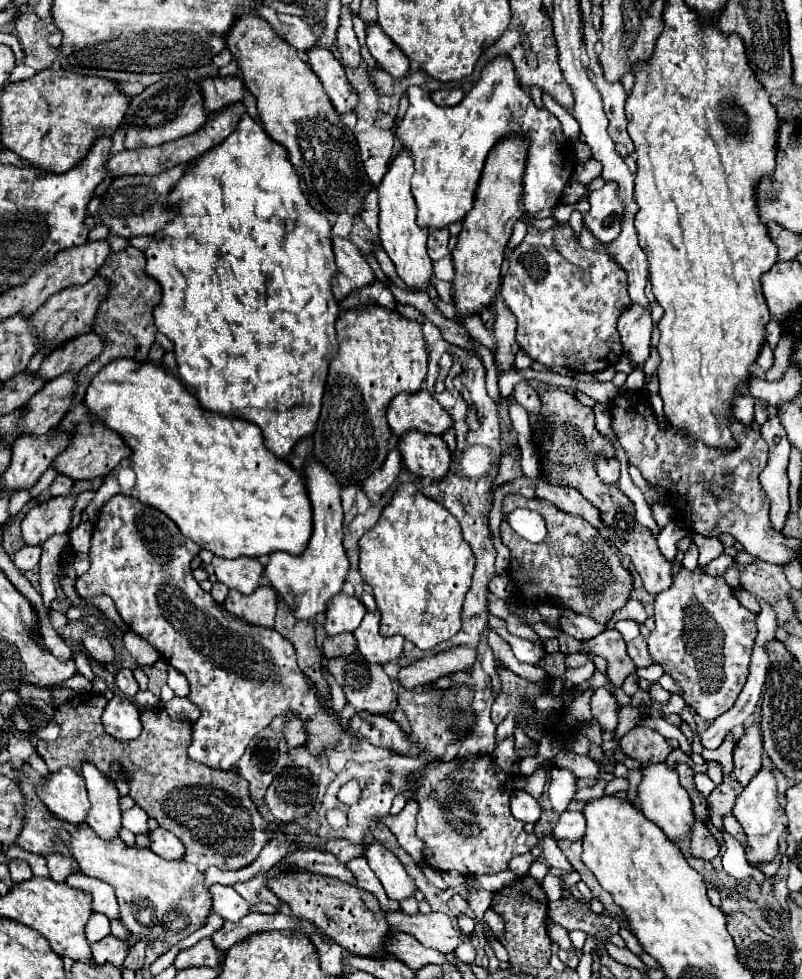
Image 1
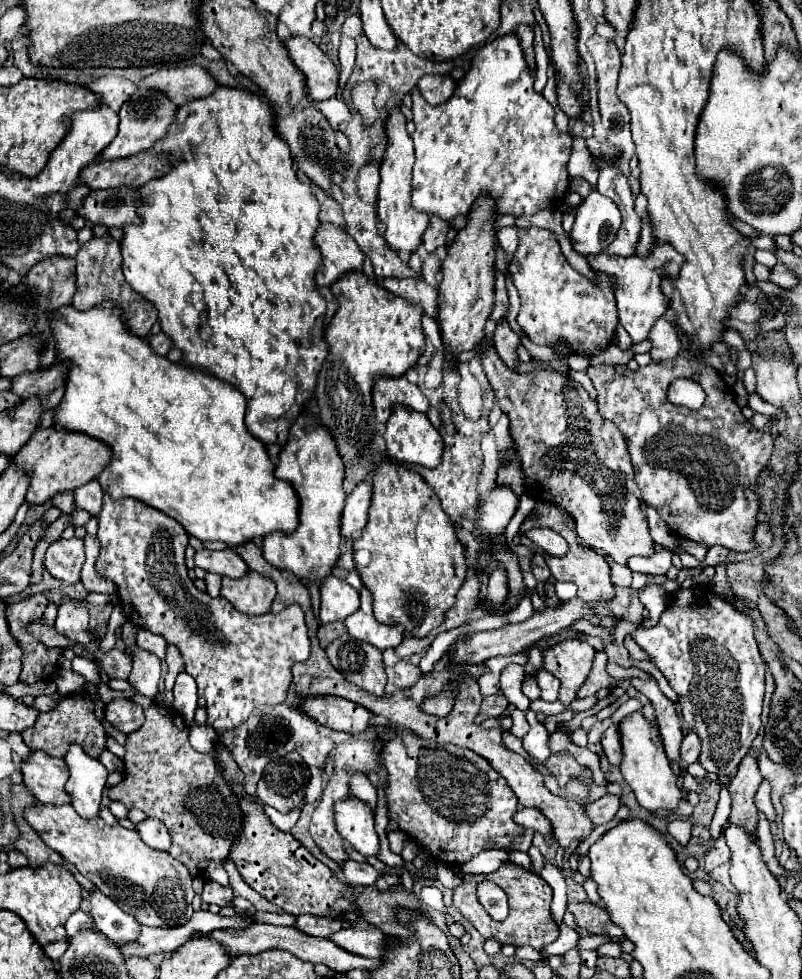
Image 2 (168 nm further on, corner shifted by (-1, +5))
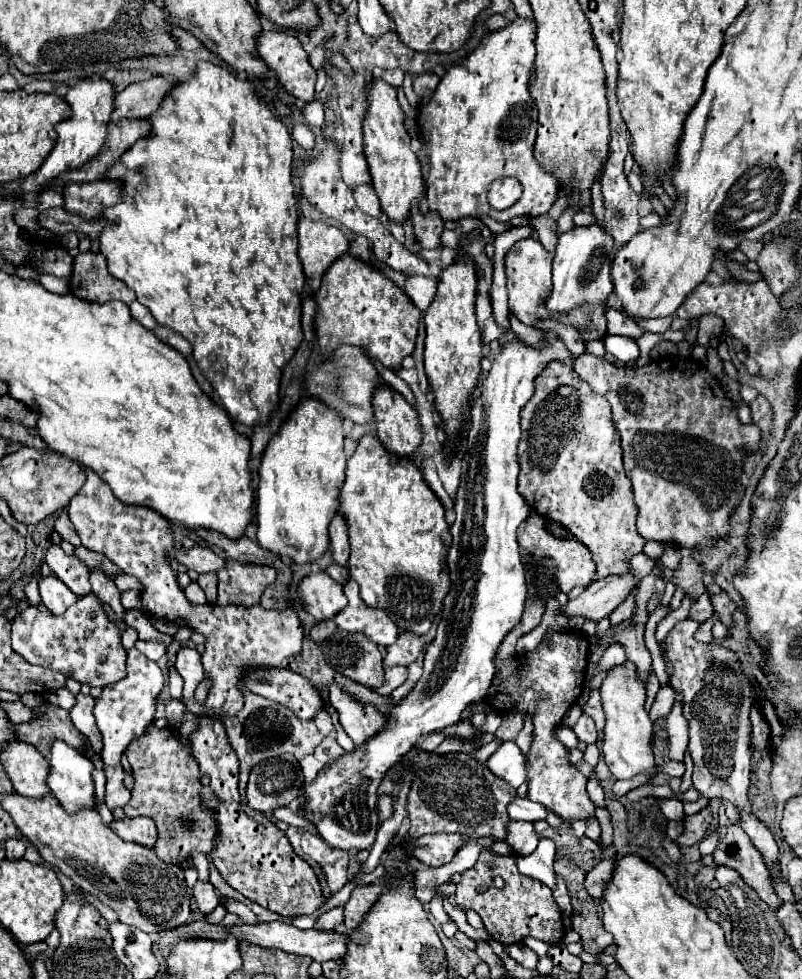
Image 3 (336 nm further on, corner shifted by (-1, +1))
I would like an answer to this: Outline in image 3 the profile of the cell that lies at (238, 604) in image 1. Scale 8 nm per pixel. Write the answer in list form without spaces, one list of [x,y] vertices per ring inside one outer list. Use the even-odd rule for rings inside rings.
[[[226,560],[226,566],[218,570],[218,606],[244,604],[254,606],[266,586],[276,580],[276,570],[266,564],[242,564],[238,560]]]

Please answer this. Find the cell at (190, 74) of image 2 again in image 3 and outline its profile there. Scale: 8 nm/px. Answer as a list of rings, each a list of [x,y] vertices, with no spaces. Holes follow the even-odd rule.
[[[162,76],[150,78],[146,82],[136,82],[124,88],[120,94],[116,94],[116,106],[112,112],[112,120],[122,118],[148,118],[150,112],[156,112],[162,98],[166,96],[168,88],[172,88],[174,82],[166,80]]]

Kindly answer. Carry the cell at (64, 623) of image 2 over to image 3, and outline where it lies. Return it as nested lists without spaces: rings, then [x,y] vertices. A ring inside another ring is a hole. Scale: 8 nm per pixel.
[[[54,574],[42,576],[38,580],[38,590],[44,606],[50,608],[50,612],[54,614],[62,614],[70,604],[74,604],[74,600],[78,600],[78,596],[70,592],[70,588],[66,588],[66,584]]]

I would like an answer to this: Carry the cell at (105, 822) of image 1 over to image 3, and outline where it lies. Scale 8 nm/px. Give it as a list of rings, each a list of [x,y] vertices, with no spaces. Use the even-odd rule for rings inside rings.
[[[54,740],[50,746],[50,772],[46,784],[50,792],[58,798],[62,808],[70,814],[80,808],[94,806],[94,782],[92,782],[92,762],[72,746],[62,740]]]

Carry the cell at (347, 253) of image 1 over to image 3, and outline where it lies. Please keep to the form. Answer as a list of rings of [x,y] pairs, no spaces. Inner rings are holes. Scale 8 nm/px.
[[[300,218],[298,222],[298,256],[312,290],[320,288],[322,274],[342,254],[348,252],[348,240],[336,226]]]

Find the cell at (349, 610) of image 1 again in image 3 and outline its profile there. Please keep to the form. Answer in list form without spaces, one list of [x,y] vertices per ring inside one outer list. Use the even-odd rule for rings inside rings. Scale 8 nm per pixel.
[[[310,572],[298,586],[298,596],[308,614],[316,620],[334,618],[346,606],[342,584],[334,582],[326,572]]]

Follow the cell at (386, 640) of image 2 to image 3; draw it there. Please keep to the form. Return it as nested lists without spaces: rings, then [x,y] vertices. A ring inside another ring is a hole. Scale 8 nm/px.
[[[352,578],[344,584],[344,594],[348,598],[348,606],[340,610],[334,618],[338,628],[346,632],[362,632],[370,636],[378,646],[390,646],[398,638],[398,630],[394,622],[386,616],[386,612],[378,608],[370,608],[358,596],[358,584]]]

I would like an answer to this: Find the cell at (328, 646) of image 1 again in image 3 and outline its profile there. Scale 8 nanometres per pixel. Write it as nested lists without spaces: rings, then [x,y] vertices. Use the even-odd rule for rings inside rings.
[[[322,620],[322,622],[316,622],[314,628],[310,628],[310,638],[320,644],[322,640],[326,640],[326,636],[330,636],[330,632],[336,630],[336,624],[334,620]]]

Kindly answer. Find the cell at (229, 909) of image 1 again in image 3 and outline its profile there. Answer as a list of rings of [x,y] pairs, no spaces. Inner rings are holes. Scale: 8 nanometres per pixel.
[[[196,882],[194,884],[194,900],[198,904],[198,910],[202,914],[210,914],[216,906],[218,906],[218,896],[216,896],[216,890],[210,882]]]

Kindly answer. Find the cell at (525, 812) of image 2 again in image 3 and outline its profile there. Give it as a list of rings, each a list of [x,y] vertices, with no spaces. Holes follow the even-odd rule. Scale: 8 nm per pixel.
[[[516,796],[510,806],[508,806],[508,816],[510,820],[528,820],[528,822],[536,822],[536,820],[544,820],[546,818],[546,808],[542,804],[536,804],[528,798],[520,798]]]

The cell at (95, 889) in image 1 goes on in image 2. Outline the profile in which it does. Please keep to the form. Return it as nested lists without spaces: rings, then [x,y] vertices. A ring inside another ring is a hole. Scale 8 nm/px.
[[[96,886],[90,890],[88,902],[92,906],[90,914],[96,922],[96,928],[110,938],[112,942],[130,942],[136,940],[140,932],[140,924],[126,914],[114,900],[110,900],[106,894],[102,894]]]

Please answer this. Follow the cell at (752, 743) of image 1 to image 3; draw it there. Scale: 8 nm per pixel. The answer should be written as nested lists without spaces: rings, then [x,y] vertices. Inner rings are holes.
[[[738,826],[728,828],[724,842],[718,844],[712,858],[718,866],[728,866],[736,870],[740,878],[750,888],[754,888],[772,910],[778,910],[782,906],[782,900],[772,888],[770,874],[762,864],[762,856],[758,856],[758,850],[750,844],[750,838]]]

